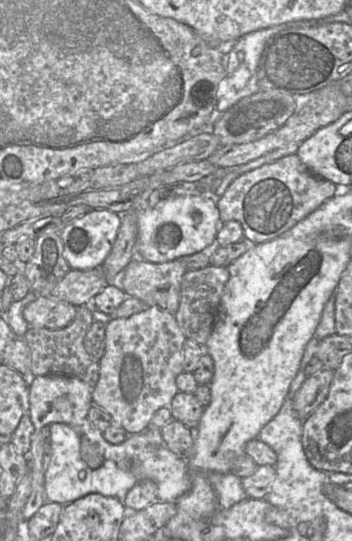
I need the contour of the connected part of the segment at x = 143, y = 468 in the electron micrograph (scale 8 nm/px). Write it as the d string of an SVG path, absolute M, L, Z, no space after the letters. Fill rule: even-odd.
M88 419L80 425L53 423L49 428L51 458L44 480L46 502L64 506L92 493L116 497L123 502L128 491L144 480L156 483L156 502L176 502L191 487L191 473L187 461L171 452L165 443L154 445L148 442L145 433L129 435L121 444L113 445L104 439L103 433ZM83 436L102 449L104 461L97 469L89 468L81 458L80 443Z

